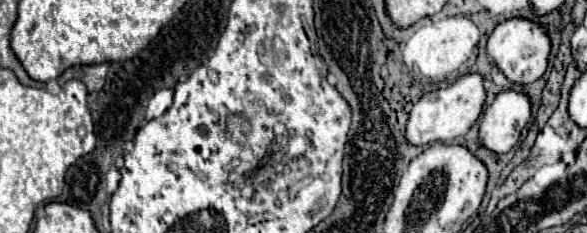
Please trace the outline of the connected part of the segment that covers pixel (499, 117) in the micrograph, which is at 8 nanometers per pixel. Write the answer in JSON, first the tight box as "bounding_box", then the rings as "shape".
{"bounding_box":[480,92,530,154],"shape":[[[500,92],[496,96],[496,100],[490,104],[490,108],[486,108],[482,122],[480,122],[480,144],[496,154],[506,154],[512,150],[512,146],[520,140],[520,132],[522,128],[528,124],[530,120],[530,100],[520,94],[520,92]]]}

